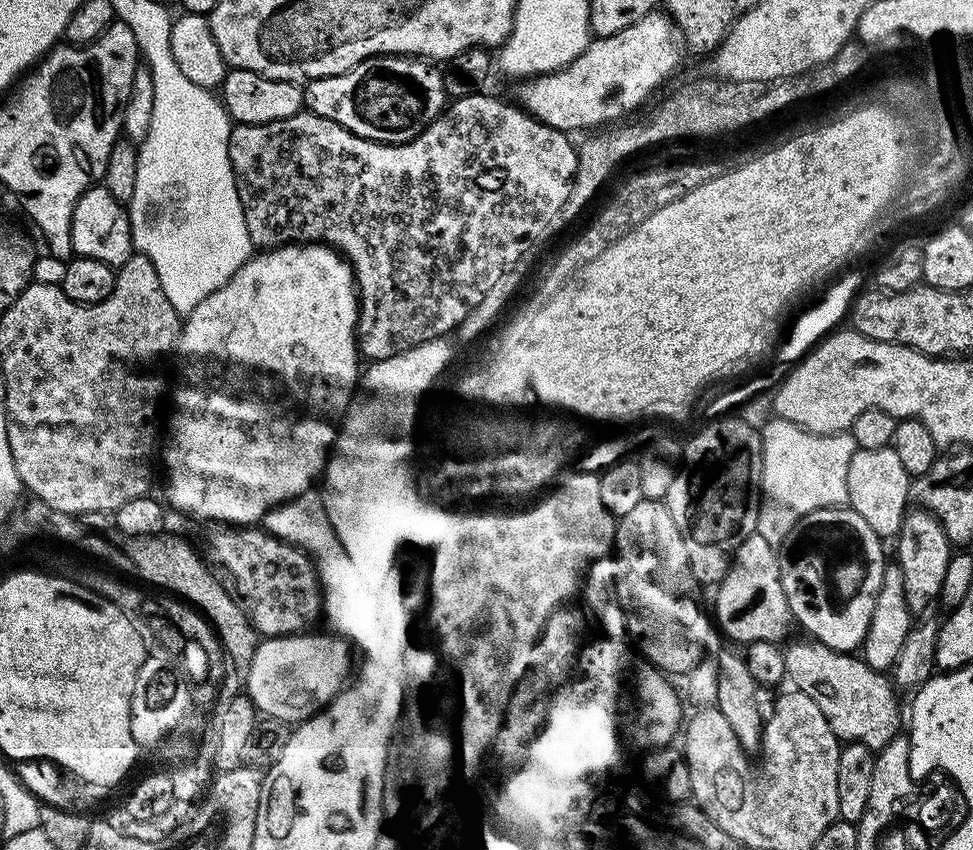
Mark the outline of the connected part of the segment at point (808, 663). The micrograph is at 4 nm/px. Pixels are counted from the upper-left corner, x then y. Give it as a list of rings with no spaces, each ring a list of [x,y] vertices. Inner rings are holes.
[[[811,638],[803,639],[784,648],[786,677],[790,684],[792,680],[795,691],[814,698],[838,739],[844,744],[861,744],[879,750],[901,735],[898,692],[885,673],[874,670],[859,655],[836,652]]]

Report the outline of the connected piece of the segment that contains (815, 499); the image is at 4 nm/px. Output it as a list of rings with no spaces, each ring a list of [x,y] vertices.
[[[771,418],[760,428],[760,441],[764,447],[762,478],[760,479],[760,513],[755,535],[777,546],[788,539],[790,530],[806,514],[819,508],[838,508],[848,504],[846,470],[850,470],[850,458],[856,453],[856,440],[848,432],[835,432],[832,436],[819,436],[792,424],[788,420]]]

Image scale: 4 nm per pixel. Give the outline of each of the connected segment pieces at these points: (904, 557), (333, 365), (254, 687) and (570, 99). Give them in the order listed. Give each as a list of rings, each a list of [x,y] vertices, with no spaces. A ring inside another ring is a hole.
[[[919,506],[913,507],[905,515],[895,544],[895,559],[902,569],[902,582],[906,585],[906,606],[910,606],[913,614],[920,614],[940,599],[946,566],[954,555],[953,545],[948,543],[948,535],[944,533],[940,521]]]
[[[293,242],[257,251],[233,274],[226,286],[202,298],[194,310],[187,312],[182,320],[178,341],[181,384],[172,396],[168,445],[162,448],[164,464],[168,467],[167,503],[172,503],[178,511],[196,520],[216,520],[212,522],[220,526],[252,526],[260,522],[269,509],[277,508],[311,489],[326,467],[336,443],[338,421],[349,411],[353,403],[352,387],[358,384],[362,376],[362,357],[356,338],[356,320],[359,317],[360,302],[352,265],[335,248],[323,242]]]
[[[332,634],[326,636],[273,636],[259,641],[254,658],[246,670],[246,695],[252,699],[257,713],[276,720],[303,722],[316,715],[340,692],[349,679],[349,641]]]
[[[657,10],[646,14],[646,18],[638,18],[634,26],[626,26],[626,30],[618,30],[618,34],[598,36],[574,62],[556,72],[546,72],[543,76],[534,76],[523,81],[520,88],[520,100],[529,116],[556,128],[560,132],[575,134],[579,128],[596,130],[601,126],[611,125],[619,116],[632,112],[676,67],[680,64],[682,44],[678,39],[675,24],[663,11]]]

